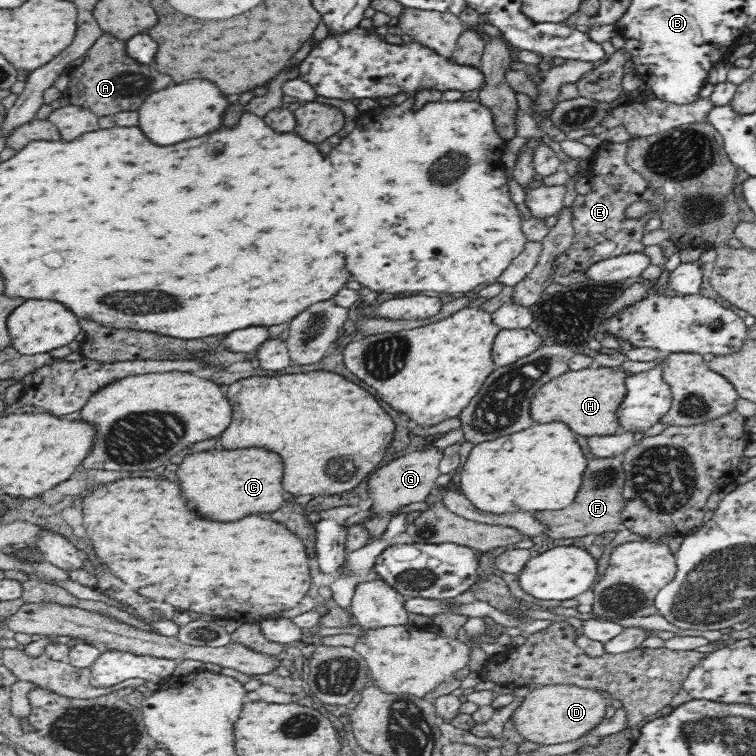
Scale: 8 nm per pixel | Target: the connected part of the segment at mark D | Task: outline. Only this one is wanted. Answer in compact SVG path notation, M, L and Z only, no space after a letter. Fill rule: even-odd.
M573 684L538 686L534 690L530 690L525 696L522 704L513 712L511 720L514 720L517 730L524 735L526 741L540 743L544 746L566 744L574 742L574 740L580 740L582 736L590 734L604 722L604 718L606 718L606 703L607 700L596 689L584 688Z

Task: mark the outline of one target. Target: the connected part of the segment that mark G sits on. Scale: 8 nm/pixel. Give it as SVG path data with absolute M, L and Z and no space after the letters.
M418 441L411 452L398 458L396 462L388 463L386 466L373 471L367 481L367 492L372 504L369 508L370 514L362 522L362 527L368 531L368 545L378 541L387 534L390 520L397 515L404 506L414 502L424 502L430 493L435 492L434 482L442 473L439 470L443 454L436 450L427 441Z

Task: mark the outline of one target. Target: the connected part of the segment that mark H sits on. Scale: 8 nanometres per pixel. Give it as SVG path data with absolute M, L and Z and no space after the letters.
M593 365L584 370L566 372L538 388L531 400L532 419L540 424L564 422L580 436L611 436L616 434L618 419L616 410L626 395L627 373L621 368Z

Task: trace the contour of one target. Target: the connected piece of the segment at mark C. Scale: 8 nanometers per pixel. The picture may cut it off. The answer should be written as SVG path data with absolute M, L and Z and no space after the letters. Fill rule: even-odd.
M212 449L184 458L176 470L186 506L212 522L238 522L254 514L270 514L282 506L282 462L278 454L248 450Z

